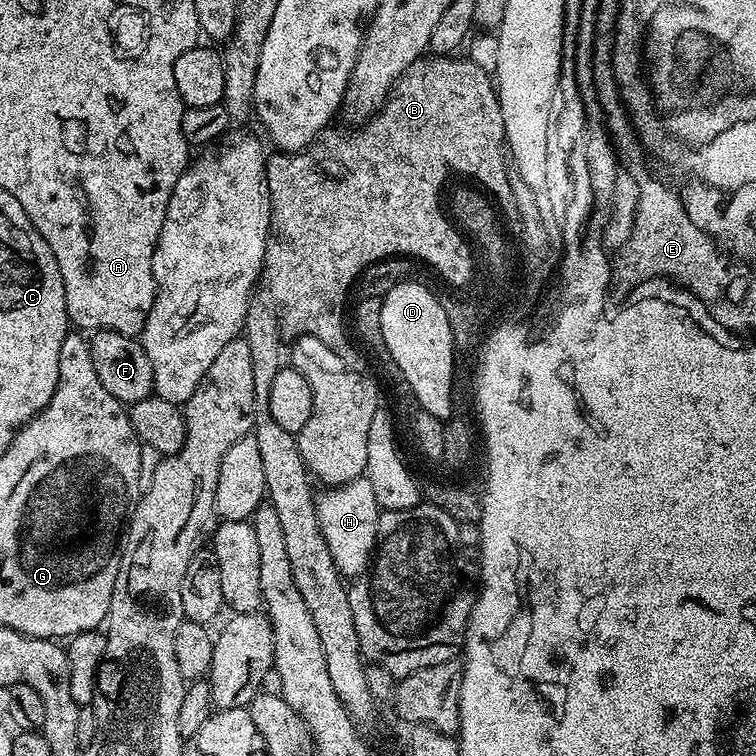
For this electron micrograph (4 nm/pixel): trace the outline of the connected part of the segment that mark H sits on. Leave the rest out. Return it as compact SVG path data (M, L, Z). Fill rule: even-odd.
M363 475L323 490L324 493L315 497L322 538L326 538L330 558L334 558L341 576L355 578L367 569L376 546L376 523L382 509L374 498L374 486L370 486L367 475Z

